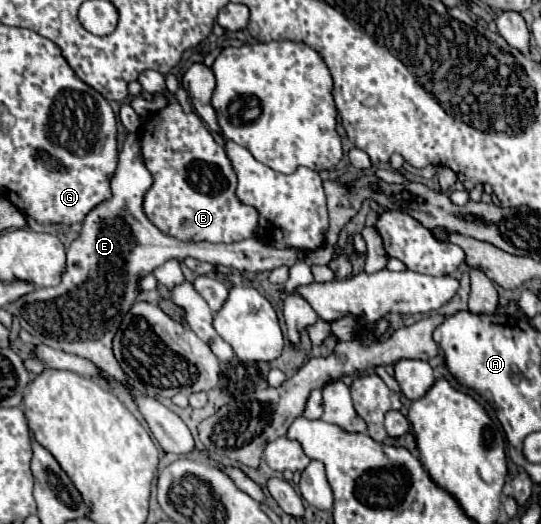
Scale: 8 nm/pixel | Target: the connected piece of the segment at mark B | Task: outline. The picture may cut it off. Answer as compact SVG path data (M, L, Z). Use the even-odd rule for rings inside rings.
M147 71L139 75L139 83L143 85L145 91L157 93L163 91L169 97L169 105L165 109L159 109L155 115L151 115L145 125L139 129L141 137L141 147L143 147L143 159L147 169L153 175L153 185L145 195L145 215L149 221L165 235L171 235L181 241L209 241L209 243L235 243L243 241L249 237L257 237L257 227L259 227L259 213L251 205L243 205L235 193L237 189L237 175L233 171L231 159L227 157L223 145L219 145L205 123L195 115L189 113L185 115L177 99L167 93L165 89L165 77L159 75L157 71Z

